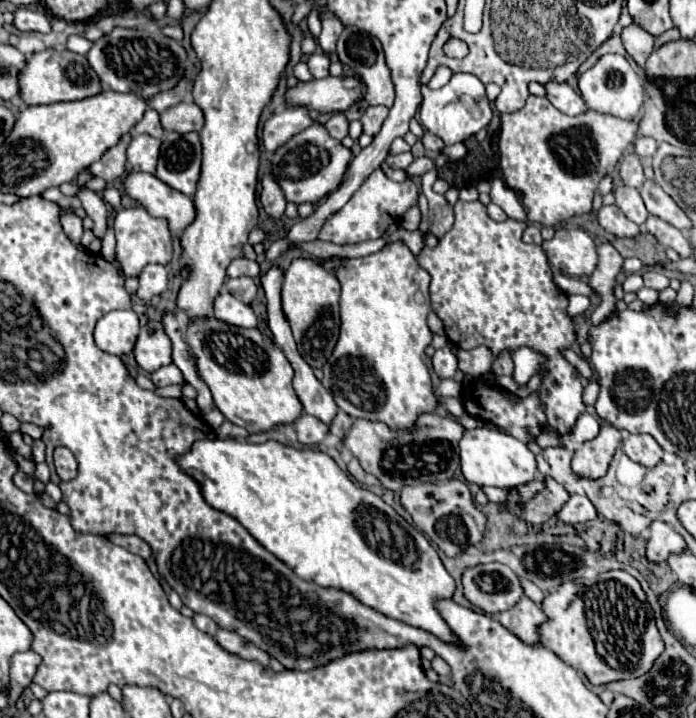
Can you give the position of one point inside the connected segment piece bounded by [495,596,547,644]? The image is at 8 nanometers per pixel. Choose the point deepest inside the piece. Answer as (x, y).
(523, 619)

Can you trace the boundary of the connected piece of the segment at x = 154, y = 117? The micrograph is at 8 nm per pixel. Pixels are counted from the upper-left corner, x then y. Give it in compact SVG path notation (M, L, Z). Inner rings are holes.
M149 108L149 110L145 112L143 120L135 124L133 132L135 132L135 134L149 134L149 136L153 136L153 138L163 138L163 126L161 126L161 122L159 122L159 114Z

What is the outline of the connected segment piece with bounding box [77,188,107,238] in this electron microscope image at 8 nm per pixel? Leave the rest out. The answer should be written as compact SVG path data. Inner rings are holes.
M81 188L77 192L77 198L81 200L87 216L97 222L97 228L93 228L93 234L97 238L103 238L105 232L107 232L107 210L105 210L105 202L101 200L101 196L97 196L95 192L87 190L87 188Z

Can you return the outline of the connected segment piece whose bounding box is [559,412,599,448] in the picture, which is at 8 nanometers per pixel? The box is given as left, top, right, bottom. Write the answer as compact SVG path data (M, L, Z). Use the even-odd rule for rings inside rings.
M583 412L583 414L577 418L577 424L571 428L571 432L559 434L559 440L561 440L565 446L577 448L577 446L581 446L581 444L587 442L587 440L593 440L597 434L599 434L598 418L587 414L587 412Z

